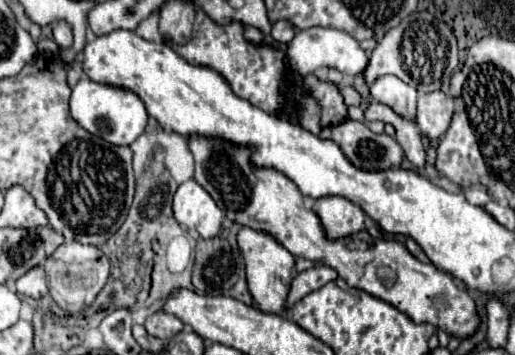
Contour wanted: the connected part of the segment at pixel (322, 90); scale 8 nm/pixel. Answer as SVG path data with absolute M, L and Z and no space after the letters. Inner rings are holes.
M306 75L304 89L310 91L310 95L314 95L316 99L320 99L322 127L342 123L348 117L348 107L344 105L344 97L336 83L322 81L316 75Z

